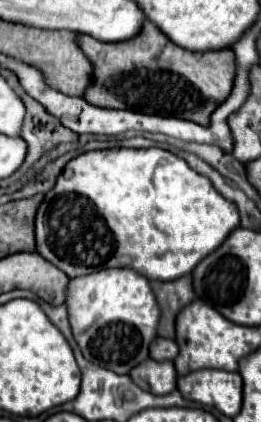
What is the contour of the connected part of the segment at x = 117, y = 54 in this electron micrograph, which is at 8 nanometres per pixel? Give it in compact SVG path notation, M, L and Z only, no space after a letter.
M149 22L135 40L125 40L125 42L117 42L115 46L109 46L91 36L81 36L79 46L95 66L93 84L87 88L85 98L89 104L99 108L131 110L131 112L155 114L155 116L173 116L205 126L207 122L211 122L211 112L215 112L215 108L219 108L219 104L227 100L235 82L235 54L231 50L203 52L203 54L189 52L173 44L153 22Z

